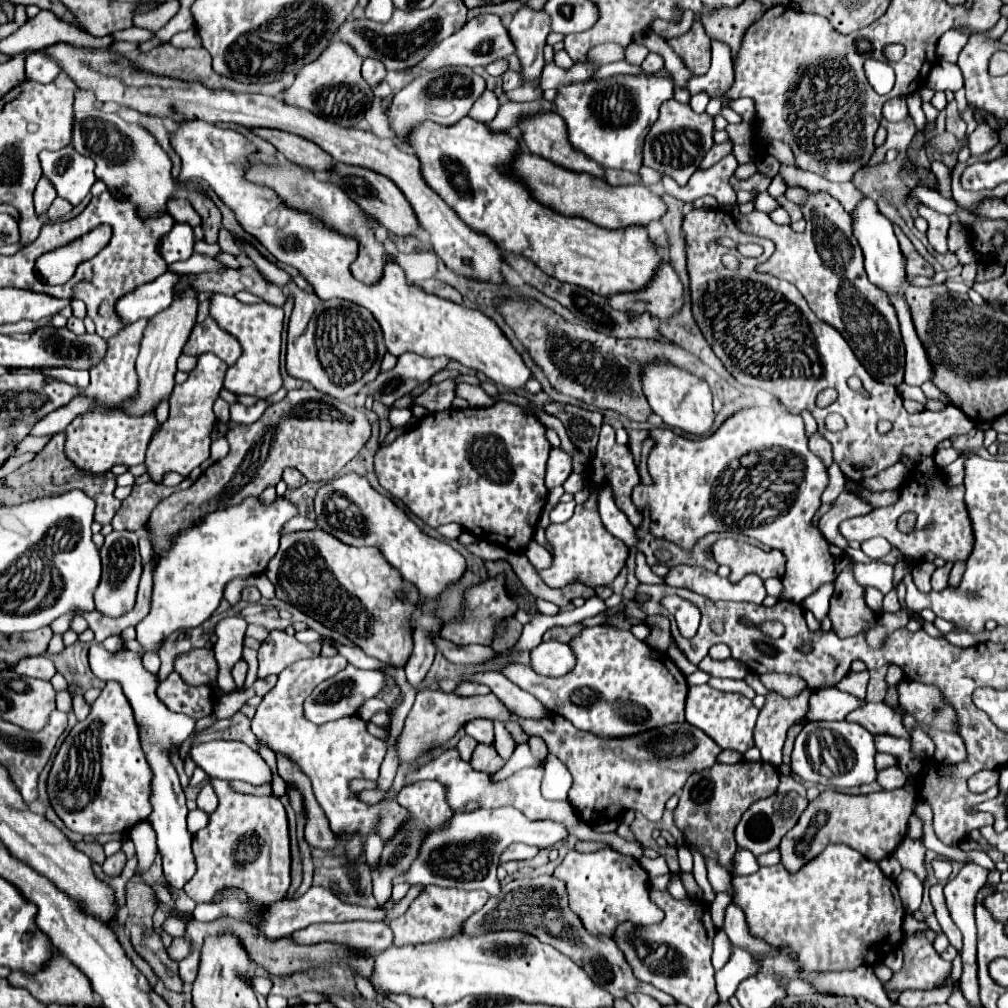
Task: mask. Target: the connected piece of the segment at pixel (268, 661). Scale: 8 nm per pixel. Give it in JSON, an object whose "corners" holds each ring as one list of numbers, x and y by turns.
{"corners":[[271,630,259,648,259,678,269,674,283,672,289,664,315,658,321,652,321,644,301,644,295,636,289,636,285,630]]}

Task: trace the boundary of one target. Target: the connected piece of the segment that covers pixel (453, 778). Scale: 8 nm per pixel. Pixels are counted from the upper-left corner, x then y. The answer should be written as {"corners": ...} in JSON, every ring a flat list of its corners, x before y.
{"corners":[[453,748,453,750,445,750,441,756,437,756,429,764,411,772,407,776,407,784,419,782,419,780,437,780,437,782,445,784,447,800,449,800,449,806,453,812,461,812,469,802,475,802,479,808,489,808,489,810,501,808,501,806,513,806,513,808,521,810,529,820,553,820,553,822,565,824,565,828,569,828,569,836,575,836,579,840,599,840,599,832,595,832,583,820,579,820,579,816,573,812,569,802,545,800,541,796,539,786,541,786,543,774,545,774,543,768,523,768,505,780,493,780,491,774,473,770,471,764,461,760,459,752]]}

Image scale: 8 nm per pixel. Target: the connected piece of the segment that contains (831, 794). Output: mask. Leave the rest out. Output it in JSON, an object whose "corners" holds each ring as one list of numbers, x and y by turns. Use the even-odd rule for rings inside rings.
{"corners":[[903,788,881,790,865,796,825,790,805,808,801,820,781,840,781,862,789,872,797,872,803,864,823,852,827,844,847,844,873,862,889,858,907,836,907,822,913,814,913,802,915,798]]}

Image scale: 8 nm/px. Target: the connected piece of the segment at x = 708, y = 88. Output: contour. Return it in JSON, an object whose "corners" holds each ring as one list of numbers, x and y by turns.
{"corners":[[713,40,711,42,711,68,703,76,693,76,687,80,687,90,697,94,705,90,711,98,721,98,723,92,733,84,733,64,731,64,731,50,727,44]]}

